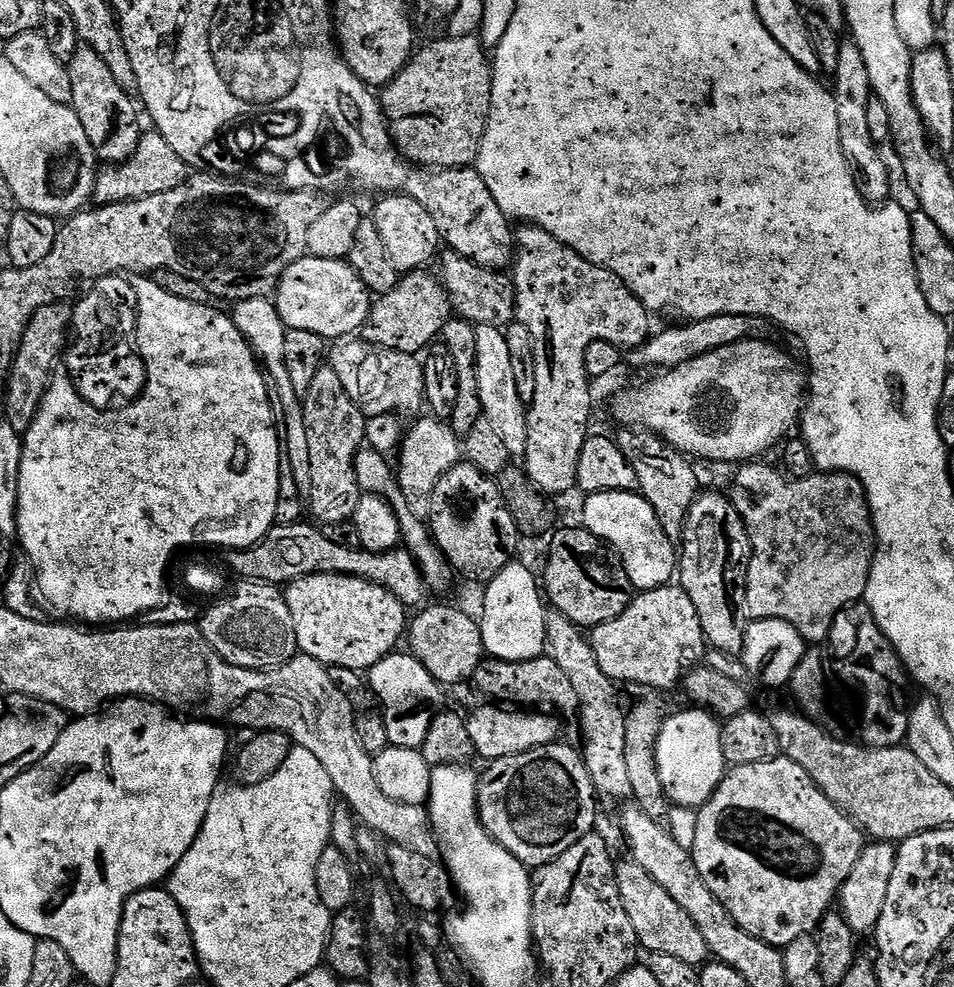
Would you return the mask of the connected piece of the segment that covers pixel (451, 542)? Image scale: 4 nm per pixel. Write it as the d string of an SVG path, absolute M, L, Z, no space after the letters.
M459 462L452 467L450 480L456 488L466 488L476 498L476 514L470 522L454 520L450 514L450 506L444 504L442 490L434 488L432 513L430 515L430 531L432 539L444 556L452 565L453 573L465 576L468 580L492 580L507 564L513 563L516 547L522 543L518 526L514 526L514 518L510 518L510 510L506 510L506 502L502 502L499 483L491 475L483 473L469 462Z

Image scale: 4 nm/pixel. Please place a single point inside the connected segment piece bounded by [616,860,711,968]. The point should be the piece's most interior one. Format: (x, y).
(661, 926)

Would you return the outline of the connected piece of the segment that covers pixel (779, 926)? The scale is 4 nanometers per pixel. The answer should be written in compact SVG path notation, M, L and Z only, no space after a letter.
M783 758L758 762L750 766L735 766L731 770L725 771L724 781L716 787L716 793L698 809L696 817L698 818L698 835L694 837L694 846L690 851L694 858L694 866L698 866L698 874L702 874L702 882L706 882L706 886L710 886L714 898L718 898L718 902L722 902L722 906L726 906L726 910L734 918L738 927L746 930L754 938L772 944L781 950L795 939L817 931L820 919L833 907L840 887L844 885L846 878L850 878L850 870L854 870L858 858L866 847L865 833L856 822L851 820L838 806L834 806L834 802L830 802L830 798L826 798L824 791L812 781L810 774L806 774L806 770L802 770L802 766L798 766L798 762Z

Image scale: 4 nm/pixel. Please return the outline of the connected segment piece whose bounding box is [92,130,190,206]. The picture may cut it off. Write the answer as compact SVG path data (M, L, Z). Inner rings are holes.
M155 130L145 131L138 142L135 154L120 164L101 167L96 174L96 185L92 200L97 205L124 204L128 200L150 198L154 194L166 194L174 186L182 186L190 175L189 165L170 147L170 142Z

